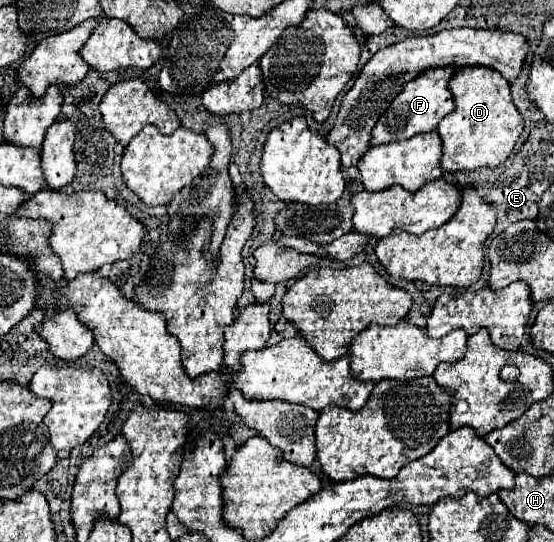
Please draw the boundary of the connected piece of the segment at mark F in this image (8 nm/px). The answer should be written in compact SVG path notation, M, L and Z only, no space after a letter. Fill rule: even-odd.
M441 66L441 68L429 68L423 70L417 78L405 84L401 94L391 102L387 112L377 120L373 128L371 144L385 144L395 140L407 140L419 132L431 132L437 128L437 124L453 112L453 96L449 92L449 80L455 74L455 66Z

